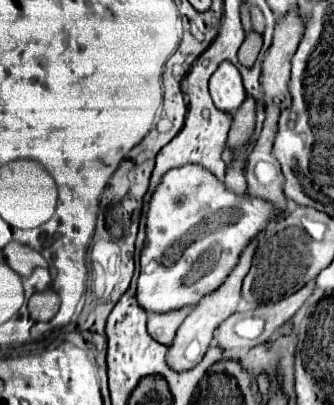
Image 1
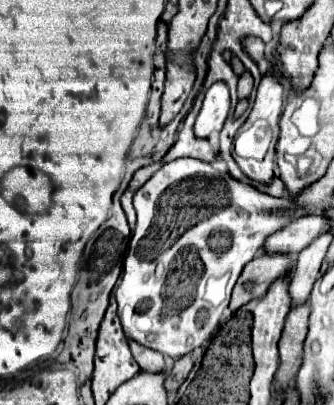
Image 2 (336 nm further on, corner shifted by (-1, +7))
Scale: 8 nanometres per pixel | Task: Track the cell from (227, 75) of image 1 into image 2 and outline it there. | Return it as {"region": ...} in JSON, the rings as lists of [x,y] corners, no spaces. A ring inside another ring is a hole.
{"region":[[[216,82],[206,92],[204,104],[202,104],[196,124],[194,124],[194,136],[196,138],[210,138],[212,134],[220,132],[224,120],[228,118],[228,112],[230,112],[228,86],[224,82]]]}

